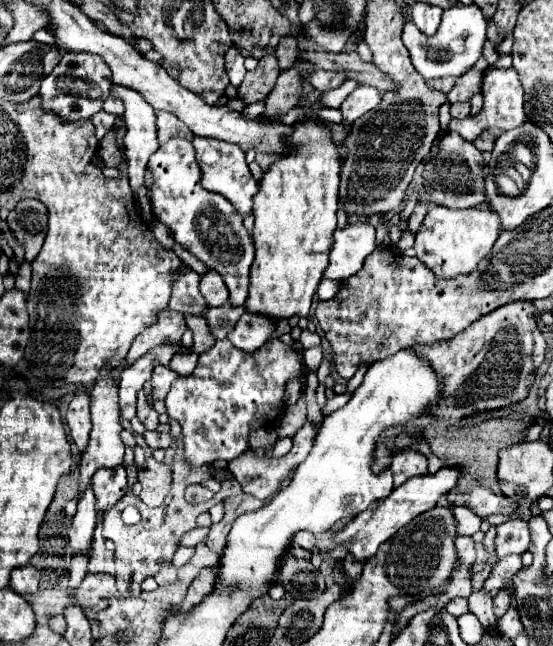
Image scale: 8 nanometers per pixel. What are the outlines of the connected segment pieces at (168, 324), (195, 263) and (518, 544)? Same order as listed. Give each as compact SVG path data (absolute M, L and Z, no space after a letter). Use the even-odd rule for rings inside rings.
M168 308L158 312L156 324L152 324L150 328L146 328L144 332L140 332L136 336L132 348L126 356L126 362L128 364L136 362L140 356L144 356L144 352L150 352L154 346L176 344L184 332L186 332L186 322L180 312L172 312Z
M175 243L174 252L182 261L184 261L184 263L188 267L197 272L200 276L208 271L208 269L206 268L206 266L204 266L204 264L202 264L202 262L200 262L194 255L189 253L187 250L184 250L182 246L180 246L180 244Z
M506 520L496 526L496 552L500 558L508 554L524 554L530 544L530 530L524 520Z

